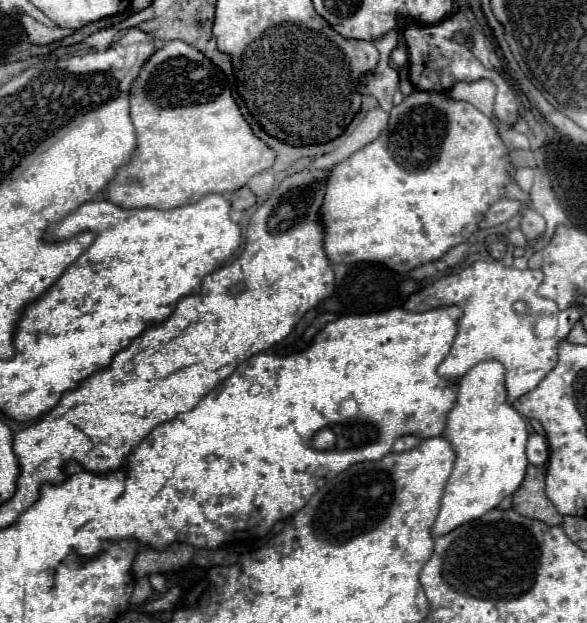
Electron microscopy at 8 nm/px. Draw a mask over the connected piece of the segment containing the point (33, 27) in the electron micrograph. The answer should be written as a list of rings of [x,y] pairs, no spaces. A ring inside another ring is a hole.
[[[21,16],[21,24],[25,26],[27,36],[33,44],[49,44],[49,42],[55,42],[73,34],[73,30],[67,30],[67,28],[57,28],[57,26],[49,28],[31,16]]]

